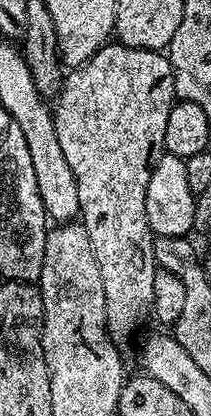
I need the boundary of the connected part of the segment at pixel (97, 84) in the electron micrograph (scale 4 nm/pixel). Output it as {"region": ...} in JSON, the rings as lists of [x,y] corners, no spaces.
{"region":[[[107,44],[99,48],[84,66],[75,66],[63,77],[62,88],[57,91],[58,107],[53,107],[56,140],[64,152],[64,160],[68,160],[68,168],[72,168],[72,176],[76,180],[76,210],[82,213],[81,225],[86,227],[92,240],[92,252],[96,252],[96,264],[100,264],[100,280],[104,280],[104,300],[106,301],[106,332],[111,342],[119,348],[125,348],[138,334],[138,329],[151,317],[154,309],[154,276],[156,265],[153,256],[153,240],[155,233],[150,229],[146,215],[146,193],[152,163],[155,161],[154,149],[159,149],[164,140],[164,130],[168,128],[168,114],[176,101],[174,93],[174,73],[169,57],[165,53],[144,48],[132,48],[121,44]]]}

